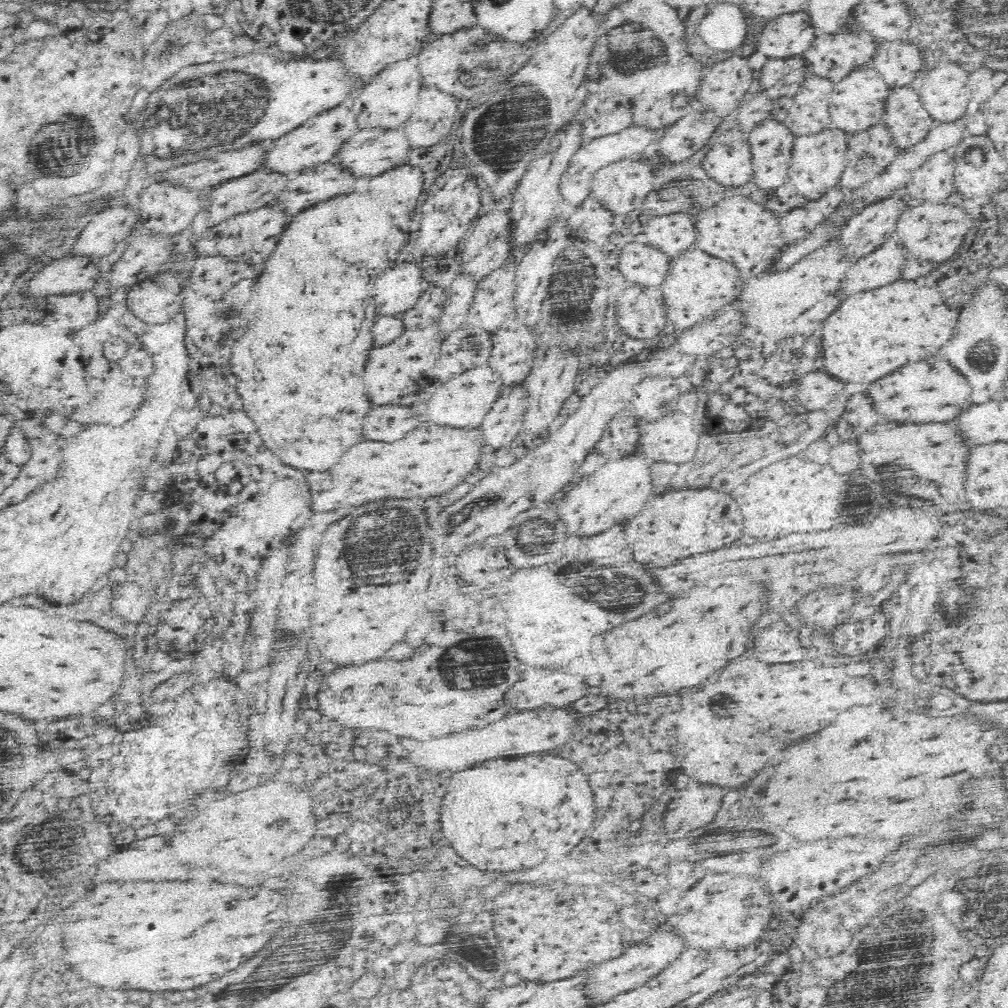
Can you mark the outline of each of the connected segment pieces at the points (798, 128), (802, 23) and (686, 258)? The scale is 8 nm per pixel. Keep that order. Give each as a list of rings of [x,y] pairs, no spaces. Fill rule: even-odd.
[[[811,76],[779,111],[781,121],[795,136],[810,135],[831,126],[827,98],[834,82]]]
[[[805,10],[774,17],[758,34],[754,34],[754,30],[748,32],[750,36],[758,36],[748,42],[756,44],[758,40],[756,50],[767,59],[802,56],[816,35]]]
[[[695,248],[670,258],[665,282],[660,288],[667,314],[669,333],[675,334],[691,329],[696,323],[709,320],[722,312],[725,308],[733,306],[739,290],[743,285],[744,281],[737,276],[732,267]]]

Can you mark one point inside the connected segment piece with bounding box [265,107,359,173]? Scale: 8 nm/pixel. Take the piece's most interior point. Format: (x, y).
(318, 138)

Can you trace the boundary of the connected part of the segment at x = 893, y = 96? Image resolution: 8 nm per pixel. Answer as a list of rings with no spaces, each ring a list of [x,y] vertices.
[[[912,85],[892,89],[885,107],[884,123],[899,148],[920,142],[933,124]]]

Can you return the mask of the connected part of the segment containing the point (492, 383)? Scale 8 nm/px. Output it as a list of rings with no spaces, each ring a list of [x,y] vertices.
[[[485,370],[461,374],[448,382],[435,386],[424,397],[427,403],[423,412],[424,423],[439,427],[478,429],[505,389],[504,384],[501,384]]]

